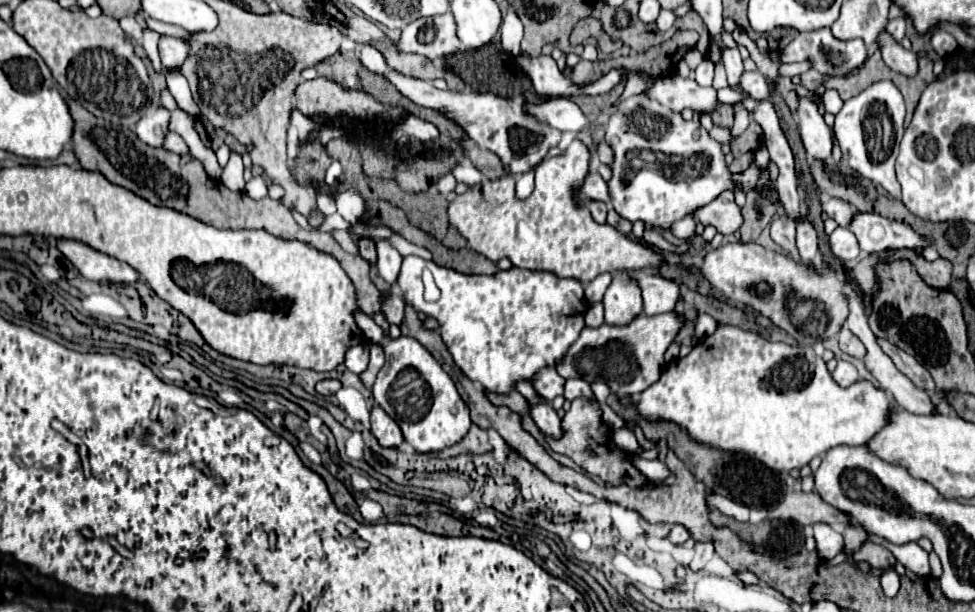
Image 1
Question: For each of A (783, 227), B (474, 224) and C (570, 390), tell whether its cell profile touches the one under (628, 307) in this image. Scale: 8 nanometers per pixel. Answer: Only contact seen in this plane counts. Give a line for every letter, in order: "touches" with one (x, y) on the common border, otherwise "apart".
A: apart
B: touches (622, 270)
C: apart

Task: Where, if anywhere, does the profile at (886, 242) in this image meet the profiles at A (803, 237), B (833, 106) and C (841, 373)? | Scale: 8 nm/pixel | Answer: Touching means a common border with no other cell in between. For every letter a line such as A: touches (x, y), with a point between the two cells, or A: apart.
A: apart
B: apart
C: apart

